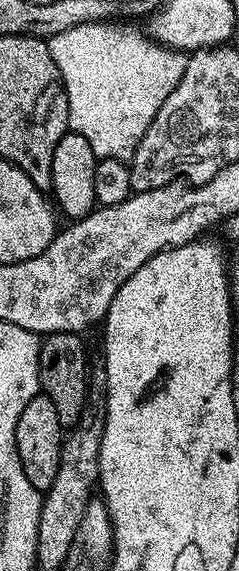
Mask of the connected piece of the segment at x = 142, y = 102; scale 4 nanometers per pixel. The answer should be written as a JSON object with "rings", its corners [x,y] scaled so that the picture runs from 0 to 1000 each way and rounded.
{"rings":[[[410,40],[297,47],[201,67],[201,74],[213,103],[230,103],[230,117],[247,117],[280,159],[293,228],[347,236],[347,243],[381,250],[381,264],[414,278],[444,275],[540,285],[582,257],[582,243],[598,243],[615,222],[632,222],[632,208],[649,208],[699,166],[715,166],[715,159],[732,159],[732,152],[766,138],[782,100],[753,86],[661,79],[603,56],[590,60],[556,51],[481,51],[469,44]]]}

